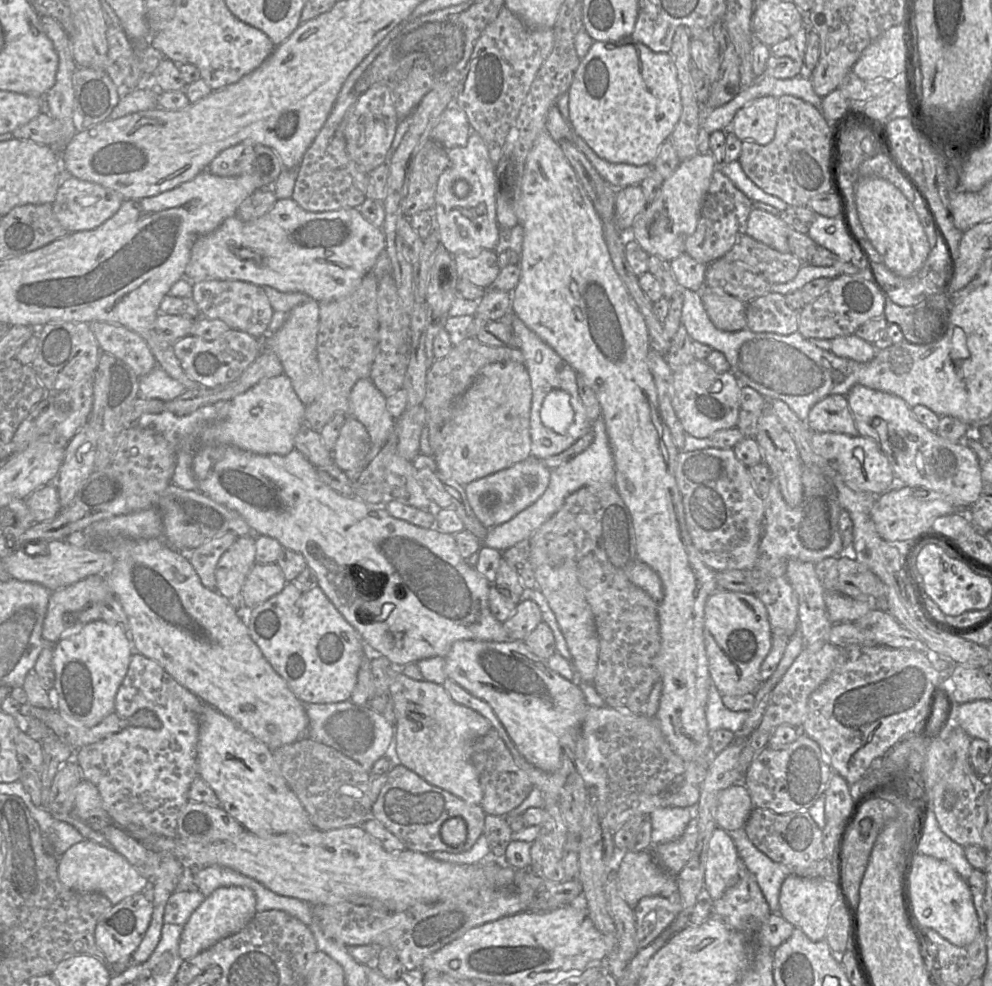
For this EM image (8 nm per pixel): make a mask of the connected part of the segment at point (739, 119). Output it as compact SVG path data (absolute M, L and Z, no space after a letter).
M764 96L739 109L725 131L732 131L742 141L749 139L765 145L773 140L777 121L778 98Z

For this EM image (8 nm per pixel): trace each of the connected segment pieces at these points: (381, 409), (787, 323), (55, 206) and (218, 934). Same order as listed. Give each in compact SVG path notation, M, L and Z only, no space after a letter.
M369 378L359 379L351 390L348 416L365 426L370 448L383 446L394 426L394 418L388 411L386 400Z
M769 292L746 304L746 328L756 332L789 335L798 330L798 312L792 310L785 301L785 296Z
M65 175L51 206L59 223L72 233L97 228L119 210L124 200L119 193L99 184Z
M220 887L205 898L183 925L179 956L188 960L207 950L218 941L241 931L256 914L254 892L247 887Z

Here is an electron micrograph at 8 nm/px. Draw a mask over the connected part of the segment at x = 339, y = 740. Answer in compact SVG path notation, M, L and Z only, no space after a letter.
M350 700L337 703L304 704L309 719L305 737L324 744L360 764L370 772L373 764L385 757L393 740L393 725L382 714L357 706Z

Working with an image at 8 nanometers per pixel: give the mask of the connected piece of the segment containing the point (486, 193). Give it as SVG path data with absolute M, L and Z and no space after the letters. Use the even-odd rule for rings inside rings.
M472 132L466 146L448 149L447 155L449 166L438 179L432 209L440 245L451 255L464 253L470 257L476 257L484 249L495 250L500 236L496 207L496 165L491 161L484 140ZM460 179L466 180L471 188L463 198L454 194L454 185Z

